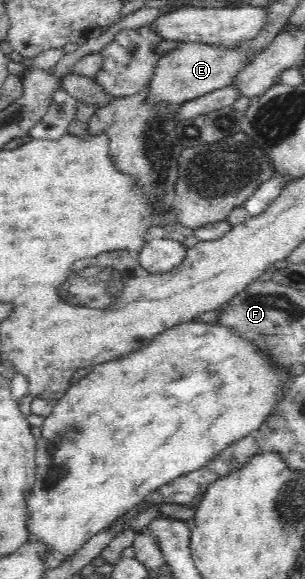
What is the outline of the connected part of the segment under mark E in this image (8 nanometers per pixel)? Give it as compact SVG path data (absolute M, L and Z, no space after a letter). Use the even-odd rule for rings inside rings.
M200 42L181 43L172 51L166 52L159 59L154 74L150 77L150 81L148 82L147 87L149 87L149 92L147 92L147 96L145 96L145 100L143 101L145 101L145 103L151 103L152 106L155 106L155 103L169 103L179 106L183 105L183 103L188 100L202 97L204 94L209 94L214 90L229 86L231 80L235 78L235 74L237 74L243 66L247 65L247 57L245 57L244 48L247 44L248 43L245 42L243 46L227 49L225 47Z

